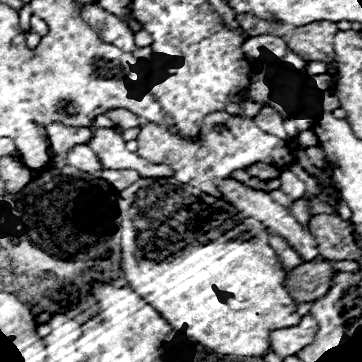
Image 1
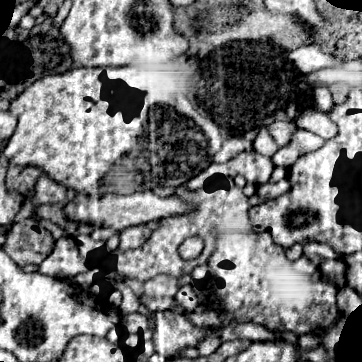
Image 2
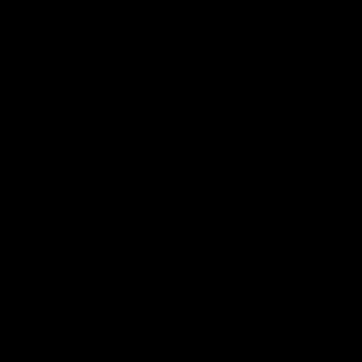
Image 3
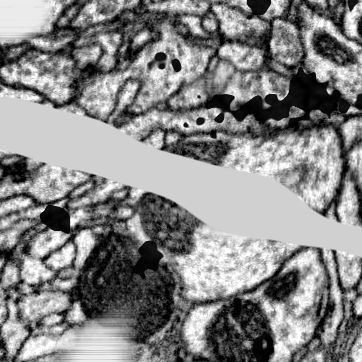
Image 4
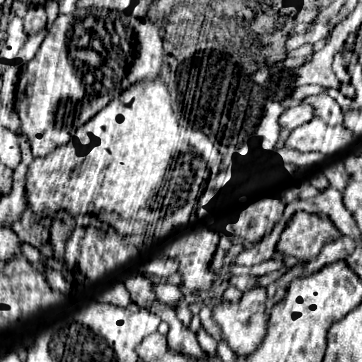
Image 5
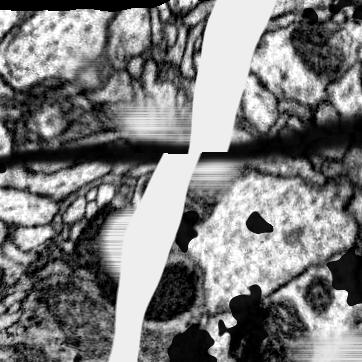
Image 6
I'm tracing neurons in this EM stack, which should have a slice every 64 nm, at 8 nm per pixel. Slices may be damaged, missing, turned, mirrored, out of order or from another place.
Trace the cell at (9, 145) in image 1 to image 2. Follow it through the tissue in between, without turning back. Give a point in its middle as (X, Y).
(338, 90)

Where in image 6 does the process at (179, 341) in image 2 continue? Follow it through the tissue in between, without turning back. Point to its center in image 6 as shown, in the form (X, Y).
(133, 33)

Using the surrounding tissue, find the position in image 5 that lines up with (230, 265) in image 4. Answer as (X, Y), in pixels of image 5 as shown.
(119, 144)

